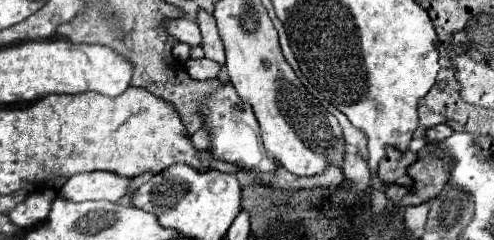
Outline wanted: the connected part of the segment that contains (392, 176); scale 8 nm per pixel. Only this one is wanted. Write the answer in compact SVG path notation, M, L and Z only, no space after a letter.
M386 148L386 158L378 166L378 178L382 184L398 184L410 186L412 180L408 178L406 168L416 162L414 152L400 152L396 148Z

